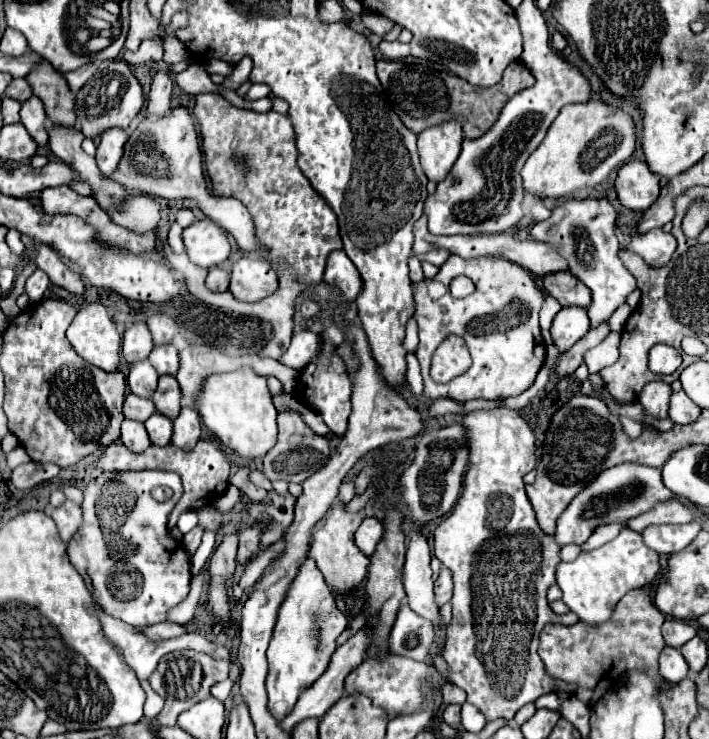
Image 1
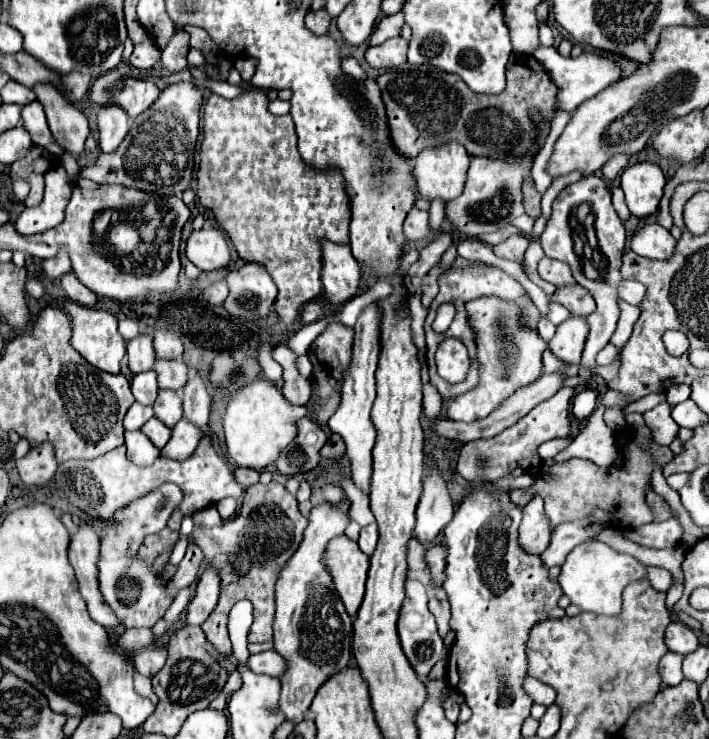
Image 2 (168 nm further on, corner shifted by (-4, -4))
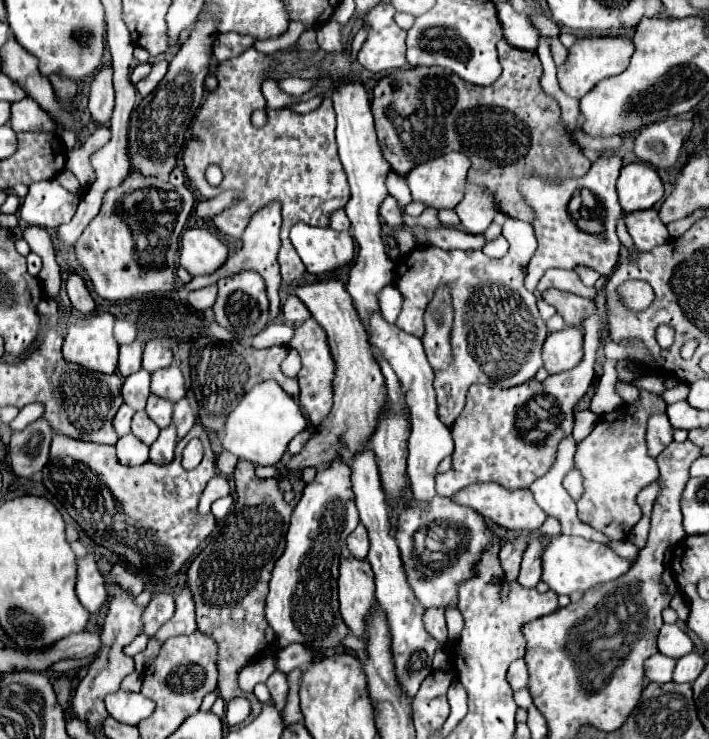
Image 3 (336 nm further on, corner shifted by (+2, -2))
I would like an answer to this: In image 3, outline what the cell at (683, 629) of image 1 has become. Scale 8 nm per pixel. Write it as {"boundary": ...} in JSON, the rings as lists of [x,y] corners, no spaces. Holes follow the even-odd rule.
{"boundary":[[[664,625],[658,635],[658,651],[666,657],[680,659],[692,651],[692,641],[678,625]]]}

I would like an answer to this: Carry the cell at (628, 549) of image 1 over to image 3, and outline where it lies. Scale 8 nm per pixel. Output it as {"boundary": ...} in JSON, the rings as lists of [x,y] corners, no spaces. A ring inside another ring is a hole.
{"boundary":[[[558,535],[550,539],[542,551],[542,579],[558,595],[570,595],[574,591],[588,591],[590,587],[616,579],[628,571],[632,561],[616,555],[608,545],[594,543],[582,537]]]}

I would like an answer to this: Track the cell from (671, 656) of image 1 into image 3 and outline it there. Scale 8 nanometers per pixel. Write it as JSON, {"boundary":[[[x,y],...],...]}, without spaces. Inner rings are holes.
{"boundary":[[[656,653],[656,655],[652,655],[652,657],[646,659],[646,663],[644,663],[644,675],[646,675],[648,681],[668,683],[668,681],[672,681],[674,665],[676,665],[676,661],[672,657]]]}

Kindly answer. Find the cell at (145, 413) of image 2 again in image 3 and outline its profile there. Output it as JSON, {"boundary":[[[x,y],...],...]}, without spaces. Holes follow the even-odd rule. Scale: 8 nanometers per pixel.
{"boundary":[[[122,405],[114,417],[114,429],[118,433],[118,437],[130,433],[130,421],[132,421],[132,415],[134,411],[128,407],[128,405]]]}

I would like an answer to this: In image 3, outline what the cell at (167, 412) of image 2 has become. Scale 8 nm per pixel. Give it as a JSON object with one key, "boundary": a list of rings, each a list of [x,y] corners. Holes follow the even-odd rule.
{"boundary":[[[156,395],[148,397],[148,405],[146,405],[146,413],[150,415],[150,419],[160,427],[168,427],[172,421],[172,403],[168,403],[166,399],[160,399]]]}

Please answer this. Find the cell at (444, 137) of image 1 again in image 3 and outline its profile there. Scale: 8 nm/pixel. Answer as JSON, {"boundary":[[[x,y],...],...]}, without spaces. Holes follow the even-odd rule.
{"boundary":[[[448,153],[414,167],[406,177],[408,187],[412,191],[412,201],[424,203],[424,207],[432,207],[432,209],[454,209],[464,199],[468,169],[470,169],[470,161],[462,153]]]}

